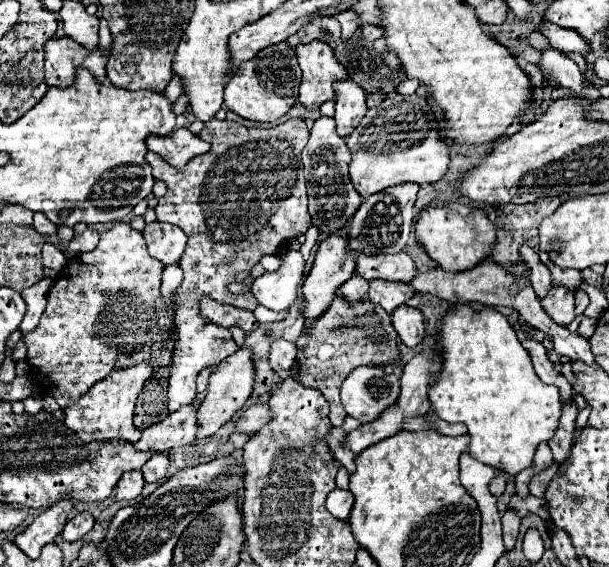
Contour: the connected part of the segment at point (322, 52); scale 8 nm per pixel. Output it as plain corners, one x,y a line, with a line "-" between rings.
313,40
295,48
303,80
299,86
299,102
303,106
319,108
325,100
335,100
333,82
347,78
347,68
335,58
327,42

